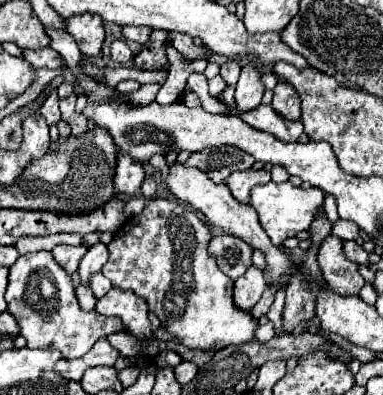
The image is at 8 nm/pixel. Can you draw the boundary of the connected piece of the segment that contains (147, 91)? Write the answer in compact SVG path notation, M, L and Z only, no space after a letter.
M143 84L137 92L129 94L129 100L133 100L133 104L149 104L155 100L159 88L161 88L159 84Z

